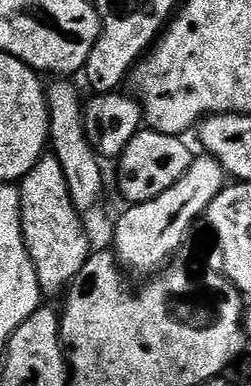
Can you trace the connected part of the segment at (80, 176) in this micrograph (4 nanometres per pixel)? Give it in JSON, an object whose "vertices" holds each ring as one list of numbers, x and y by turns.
{"vertices":[[55,81,55,84,46,88,47,112,49,113,49,147,58,161,61,162,62,173,65,175,66,185,73,205,80,214,88,214,99,201,103,191,102,162,85,137,83,124,84,96,79,96,77,88,71,81]]}

